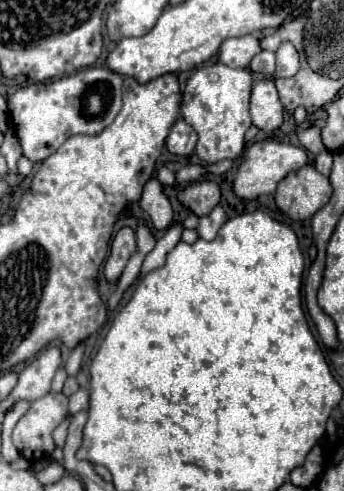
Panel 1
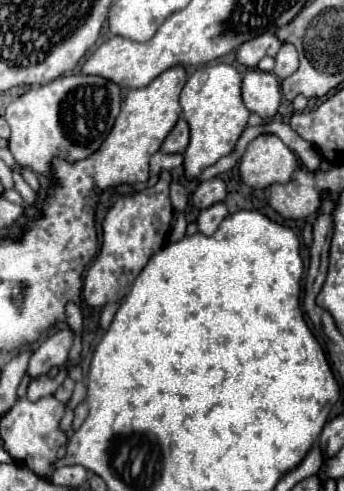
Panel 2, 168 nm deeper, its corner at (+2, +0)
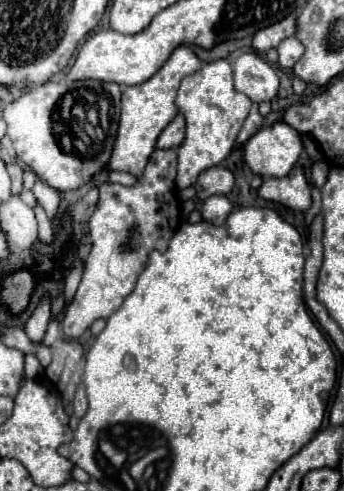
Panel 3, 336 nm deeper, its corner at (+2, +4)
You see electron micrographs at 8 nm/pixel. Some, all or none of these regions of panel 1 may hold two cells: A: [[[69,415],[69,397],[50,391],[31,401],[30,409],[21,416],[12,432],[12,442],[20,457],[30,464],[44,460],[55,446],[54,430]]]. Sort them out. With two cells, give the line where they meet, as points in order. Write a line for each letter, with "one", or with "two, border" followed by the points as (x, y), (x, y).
A: one

